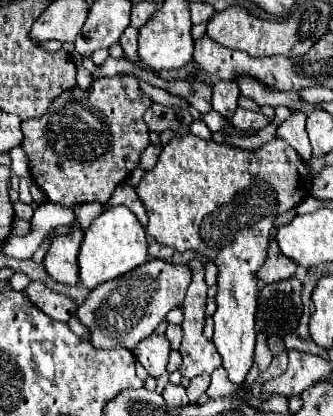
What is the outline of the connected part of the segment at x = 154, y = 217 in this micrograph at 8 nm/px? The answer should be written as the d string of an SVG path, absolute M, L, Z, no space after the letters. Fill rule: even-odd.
M186 134L186 136L174 136L160 152L156 166L146 172L140 180L140 184L136 186L136 194L142 200L142 204L146 206L148 212L148 226L146 226L146 234L150 238L154 238L158 244L162 246L170 246L174 250L194 250L200 256L212 260L218 266L218 294L216 294L216 302L218 302L218 310L214 314L214 344L222 356L222 368L228 372L228 380L232 384L244 384L244 378L248 374L248 370L254 364L254 344L256 344L256 330L254 330L254 314L256 314L256 292L258 292L258 280L256 280L256 270L264 264L266 260L266 252L268 252L268 236L270 236L270 228L276 220L276 216L296 208L304 196L310 192L312 186L312 174L308 164L298 156L298 152L288 144L288 142L268 142L258 150L242 150L242 148L234 148L228 144L216 144L212 140L202 140L194 134Z

